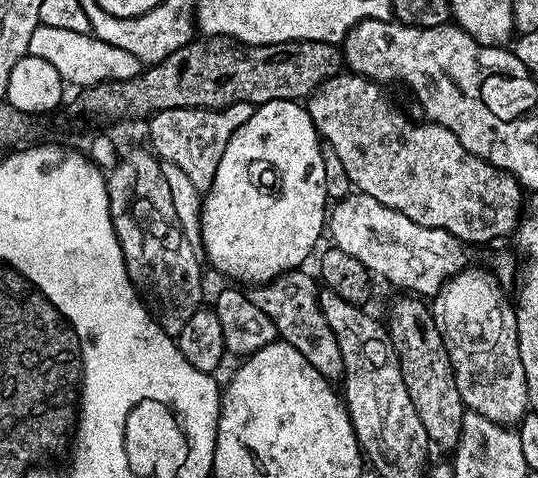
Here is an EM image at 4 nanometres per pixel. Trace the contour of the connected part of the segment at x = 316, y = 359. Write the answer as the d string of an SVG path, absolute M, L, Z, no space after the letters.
M289 270L283 276L277 276L267 286L256 286L250 295L254 306L262 310L274 322L279 339L285 344L294 346L314 370L329 378L339 377L344 371L344 362L340 359L340 341L337 340L326 318L320 312L318 284L315 279L304 273L304 270Z

